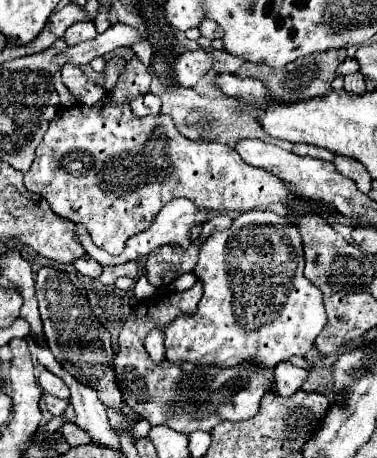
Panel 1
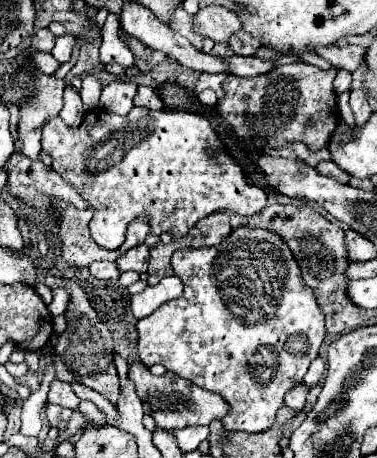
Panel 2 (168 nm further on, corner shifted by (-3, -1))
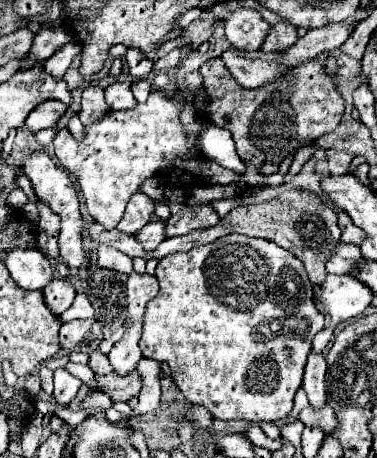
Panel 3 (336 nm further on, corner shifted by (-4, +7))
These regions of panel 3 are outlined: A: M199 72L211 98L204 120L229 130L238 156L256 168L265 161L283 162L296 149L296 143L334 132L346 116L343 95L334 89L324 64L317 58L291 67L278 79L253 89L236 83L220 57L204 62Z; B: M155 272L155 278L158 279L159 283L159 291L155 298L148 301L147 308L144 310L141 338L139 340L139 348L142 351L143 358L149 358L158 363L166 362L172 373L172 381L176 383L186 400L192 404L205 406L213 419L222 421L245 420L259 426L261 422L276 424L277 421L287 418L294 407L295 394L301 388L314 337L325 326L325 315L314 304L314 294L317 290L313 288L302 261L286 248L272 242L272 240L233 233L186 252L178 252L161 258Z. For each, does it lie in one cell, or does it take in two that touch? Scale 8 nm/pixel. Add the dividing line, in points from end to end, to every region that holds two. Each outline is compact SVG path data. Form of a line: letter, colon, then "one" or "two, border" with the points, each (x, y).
A: one
B: one

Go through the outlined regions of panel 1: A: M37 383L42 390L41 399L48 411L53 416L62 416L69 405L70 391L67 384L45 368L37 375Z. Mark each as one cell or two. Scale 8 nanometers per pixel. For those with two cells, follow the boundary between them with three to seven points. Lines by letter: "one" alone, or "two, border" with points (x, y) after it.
A: two, border (42, 391), (55, 396), (68, 400)

